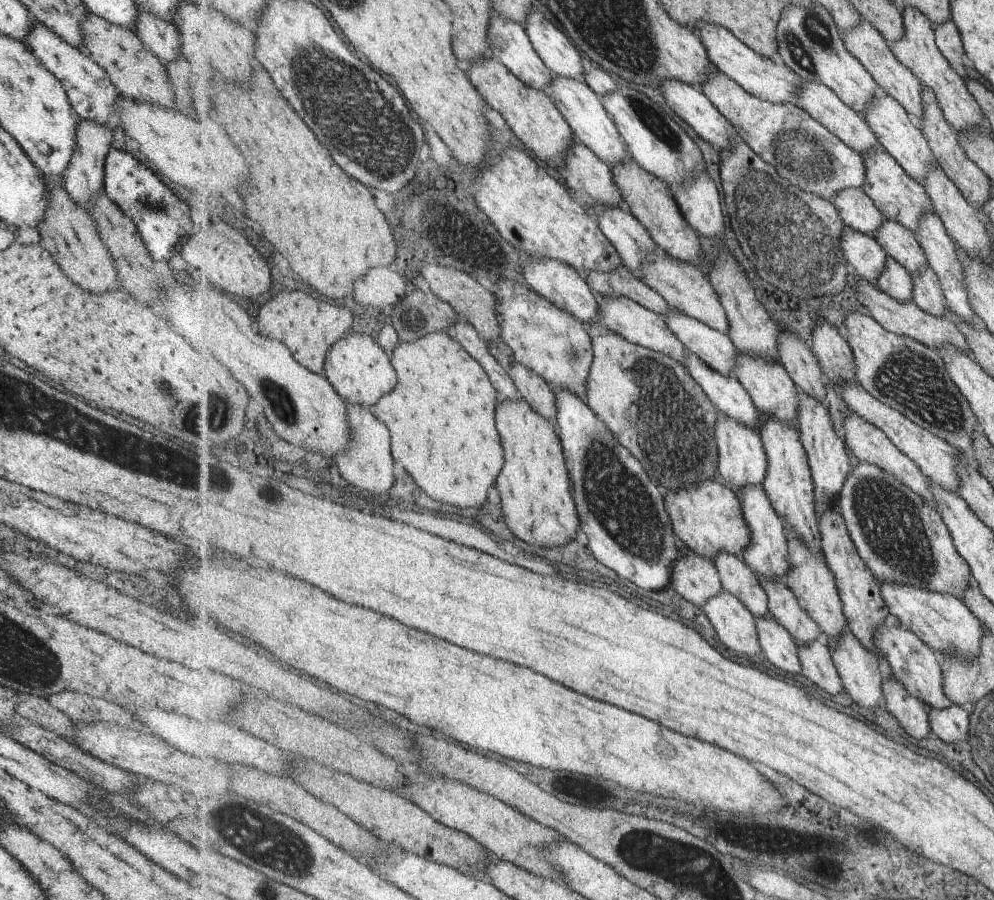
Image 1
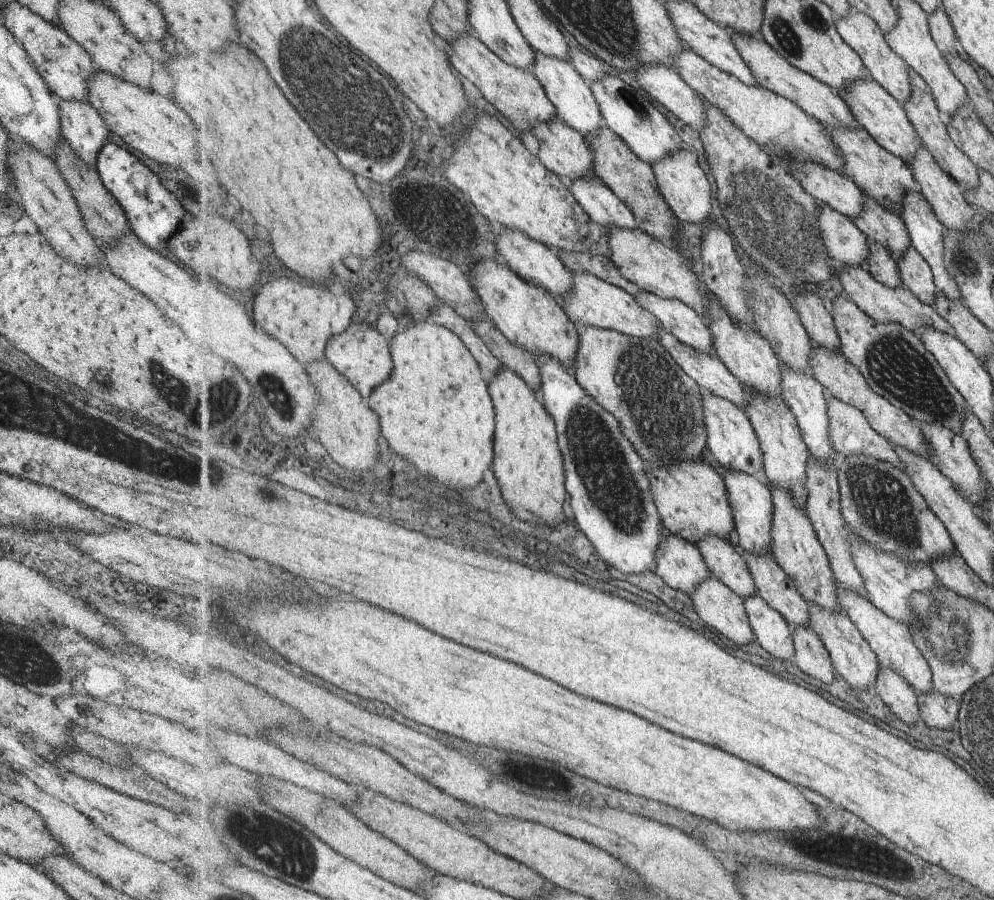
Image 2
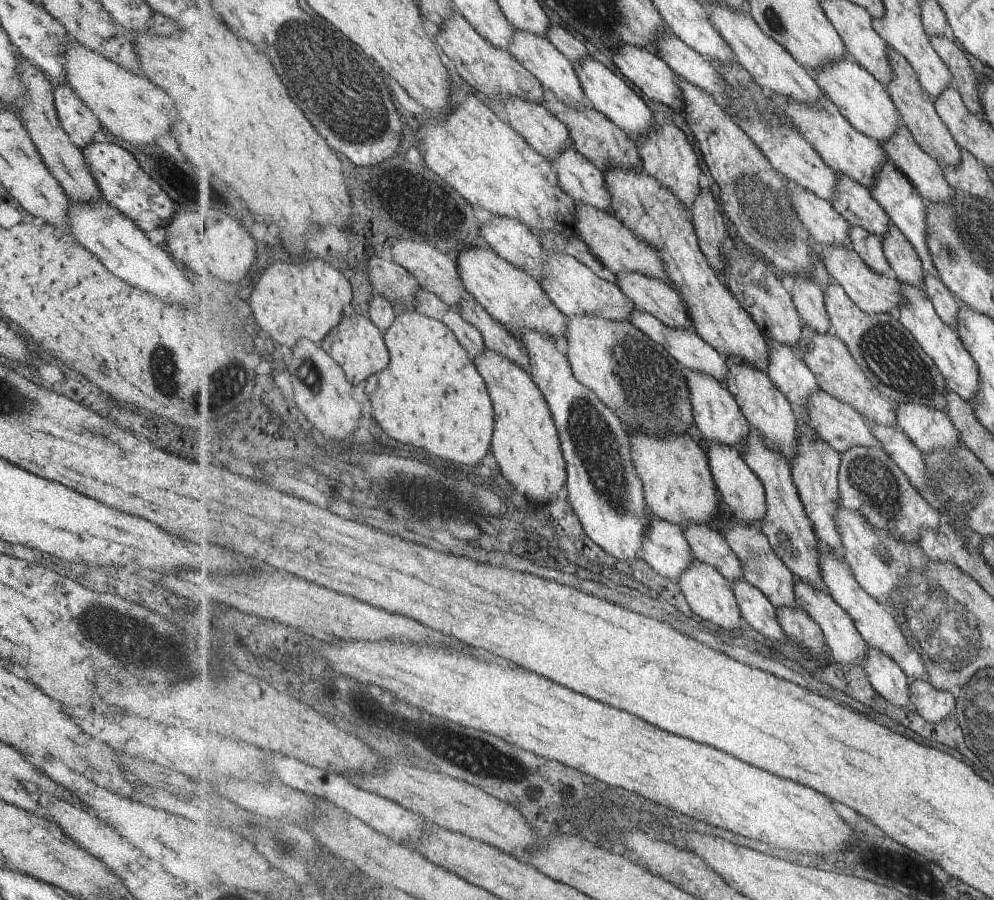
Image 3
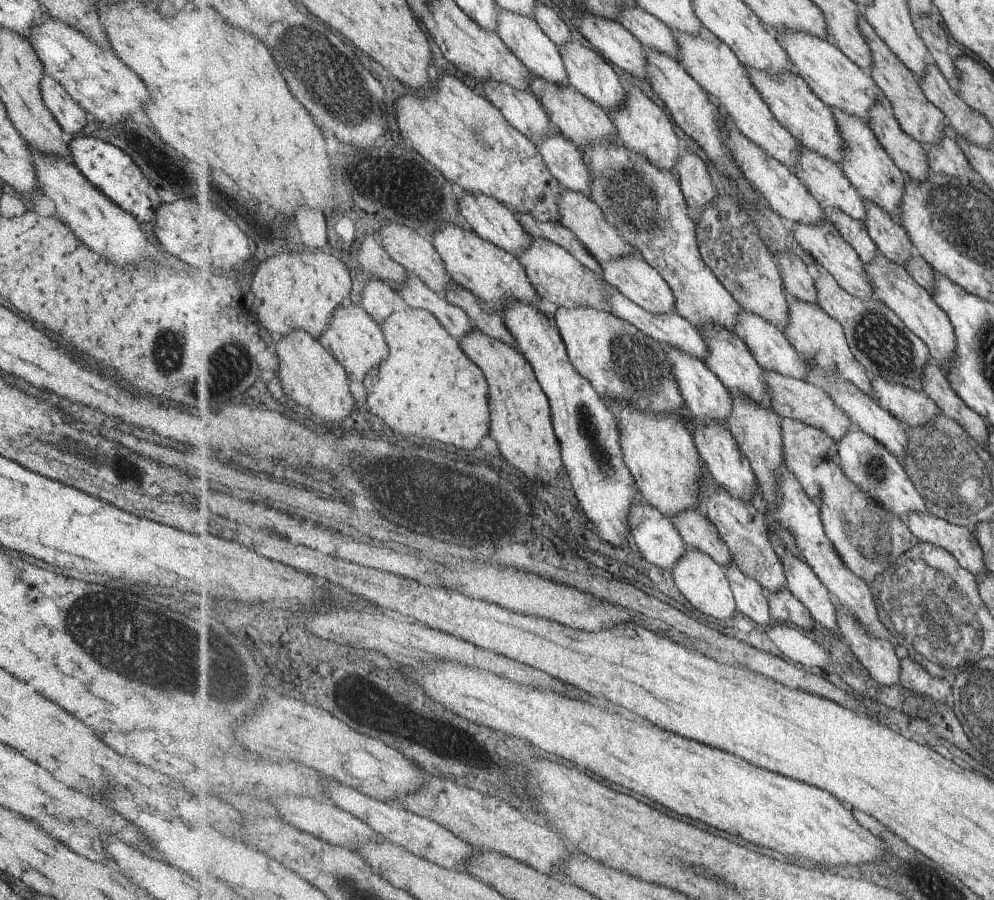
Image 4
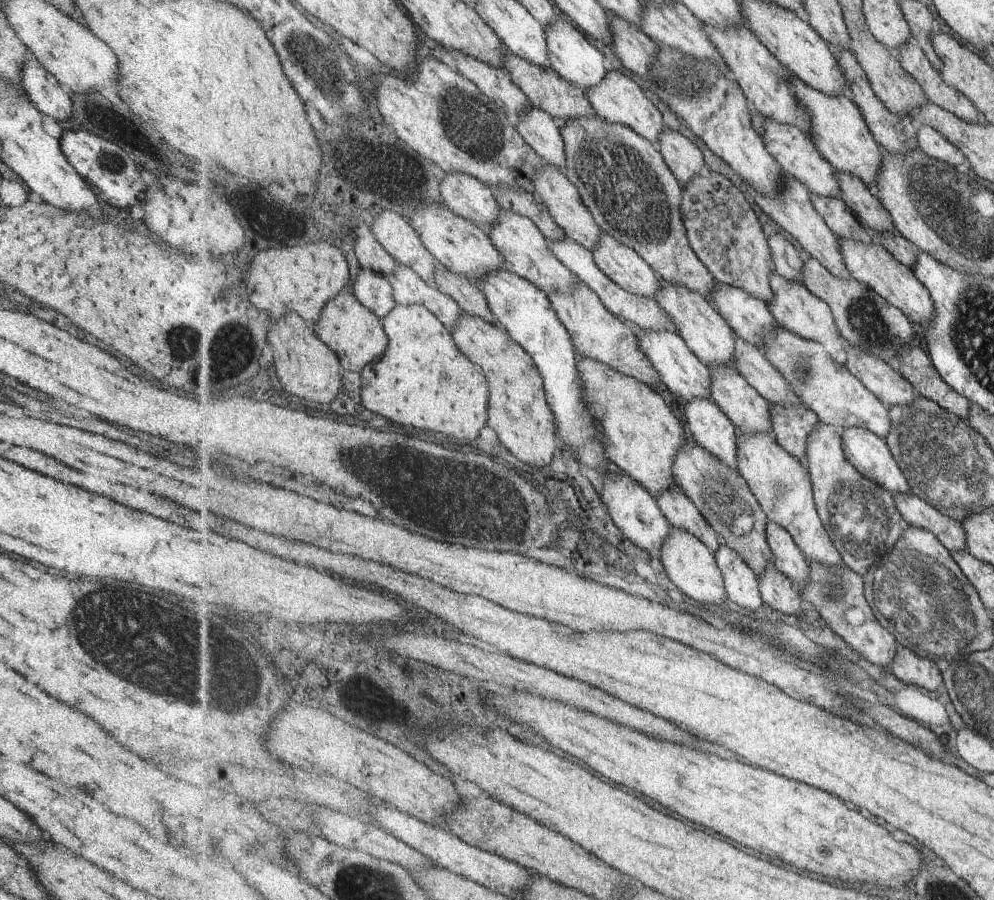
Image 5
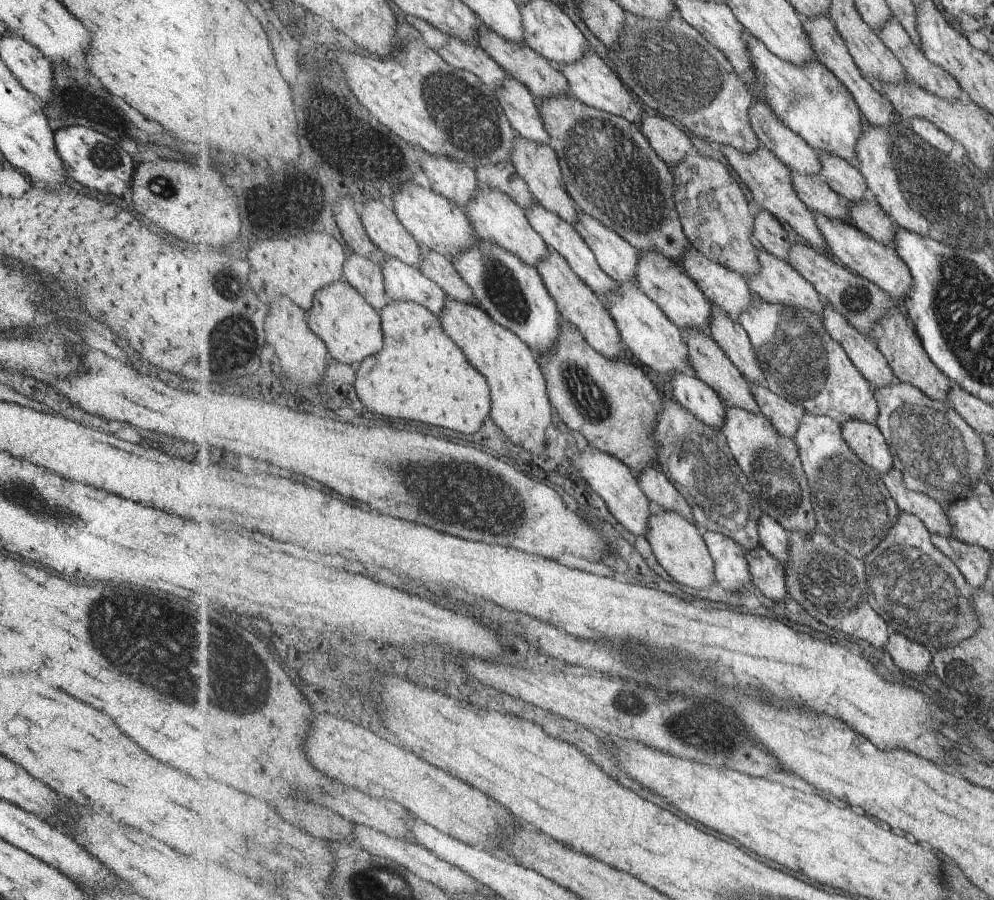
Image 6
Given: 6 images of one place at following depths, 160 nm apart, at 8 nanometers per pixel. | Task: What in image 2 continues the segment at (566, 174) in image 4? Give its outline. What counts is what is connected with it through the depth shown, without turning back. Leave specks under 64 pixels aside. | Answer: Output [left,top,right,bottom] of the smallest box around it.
[571,176,638,230]

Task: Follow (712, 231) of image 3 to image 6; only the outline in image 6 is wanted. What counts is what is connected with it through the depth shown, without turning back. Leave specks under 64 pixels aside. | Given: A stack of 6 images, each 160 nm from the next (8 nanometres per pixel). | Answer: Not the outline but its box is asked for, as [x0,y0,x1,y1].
[639,113,693,168]

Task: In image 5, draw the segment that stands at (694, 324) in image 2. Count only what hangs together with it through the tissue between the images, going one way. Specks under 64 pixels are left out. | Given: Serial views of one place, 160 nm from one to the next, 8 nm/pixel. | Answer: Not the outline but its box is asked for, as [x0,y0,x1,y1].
[593,231,661,298]

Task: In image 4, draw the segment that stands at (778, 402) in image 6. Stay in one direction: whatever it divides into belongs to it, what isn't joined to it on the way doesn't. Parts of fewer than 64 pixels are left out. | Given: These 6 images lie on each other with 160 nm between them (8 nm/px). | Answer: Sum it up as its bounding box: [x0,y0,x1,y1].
[782,417,839,500]

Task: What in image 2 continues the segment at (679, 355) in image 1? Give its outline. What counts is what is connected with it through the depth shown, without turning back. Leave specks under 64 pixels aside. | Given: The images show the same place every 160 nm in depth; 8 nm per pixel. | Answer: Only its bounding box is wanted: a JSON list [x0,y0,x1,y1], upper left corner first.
[560,271,663,340]

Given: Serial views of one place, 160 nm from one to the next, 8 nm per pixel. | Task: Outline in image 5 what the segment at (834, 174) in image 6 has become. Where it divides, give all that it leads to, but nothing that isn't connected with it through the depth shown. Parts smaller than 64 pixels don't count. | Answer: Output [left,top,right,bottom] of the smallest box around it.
[837,171,895,233]

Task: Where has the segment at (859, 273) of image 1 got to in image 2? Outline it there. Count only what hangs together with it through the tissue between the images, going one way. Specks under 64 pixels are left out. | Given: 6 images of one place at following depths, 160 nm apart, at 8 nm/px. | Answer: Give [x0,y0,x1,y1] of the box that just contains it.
[820,205,870,266]

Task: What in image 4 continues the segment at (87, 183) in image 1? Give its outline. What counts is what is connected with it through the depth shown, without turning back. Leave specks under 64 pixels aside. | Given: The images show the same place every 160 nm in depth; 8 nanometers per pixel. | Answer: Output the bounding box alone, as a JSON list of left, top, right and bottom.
[38,75,89,138]

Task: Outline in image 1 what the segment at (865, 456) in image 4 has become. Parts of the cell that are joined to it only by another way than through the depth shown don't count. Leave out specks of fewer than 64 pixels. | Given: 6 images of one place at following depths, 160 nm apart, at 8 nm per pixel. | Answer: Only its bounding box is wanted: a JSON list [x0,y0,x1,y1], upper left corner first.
[836,461,973,598]

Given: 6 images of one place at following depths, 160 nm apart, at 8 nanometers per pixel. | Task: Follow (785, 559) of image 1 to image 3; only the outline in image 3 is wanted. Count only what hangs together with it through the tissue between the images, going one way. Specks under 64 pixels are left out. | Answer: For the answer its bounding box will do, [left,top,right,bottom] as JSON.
[705,443,768,525]

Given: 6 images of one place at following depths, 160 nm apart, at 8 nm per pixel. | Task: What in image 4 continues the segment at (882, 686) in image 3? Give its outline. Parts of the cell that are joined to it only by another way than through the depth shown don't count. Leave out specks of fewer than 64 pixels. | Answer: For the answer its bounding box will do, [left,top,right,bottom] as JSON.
[832,594,902,686]

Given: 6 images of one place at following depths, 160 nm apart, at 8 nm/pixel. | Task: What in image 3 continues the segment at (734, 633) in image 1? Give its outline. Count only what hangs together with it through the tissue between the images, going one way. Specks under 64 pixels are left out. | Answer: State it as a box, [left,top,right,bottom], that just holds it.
[677,558,745,630]

